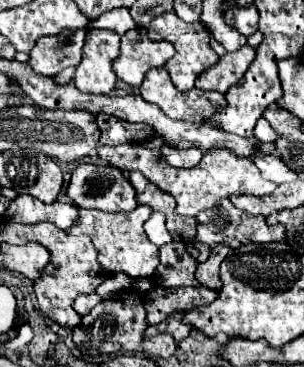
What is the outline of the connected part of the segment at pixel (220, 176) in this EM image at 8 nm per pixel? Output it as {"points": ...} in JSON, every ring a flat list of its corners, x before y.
{"points":[[139,143,123,144,117,147,99,146,97,155,111,163,111,165,125,172,139,171,143,173,153,185,163,189,165,193,171,193,177,201,175,213,177,215,193,215,197,217,201,211,207,211,215,207,223,197,229,195,269,195,277,187,275,183,263,179,259,169,255,167,251,157,239,157,231,149,209,149,201,163,191,169,179,169,167,165,163,153,159,149,149,149]]}

